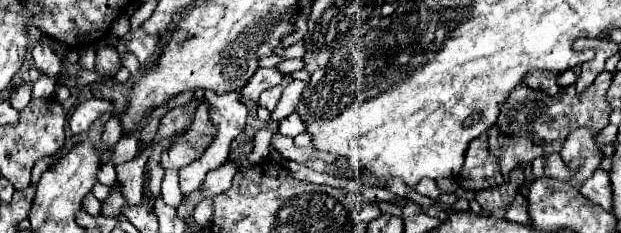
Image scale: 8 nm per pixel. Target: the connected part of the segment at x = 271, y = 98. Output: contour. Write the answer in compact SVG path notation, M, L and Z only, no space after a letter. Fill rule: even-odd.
M284 75L284 79L282 79L282 83L278 85L278 87L274 87L274 89L268 89L264 91L260 99L258 101L258 105L268 109L269 111L274 111L276 105L278 105L278 101L280 101L280 95L282 95L282 89L288 85L288 83L292 83L294 79L290 77L290 75Z

